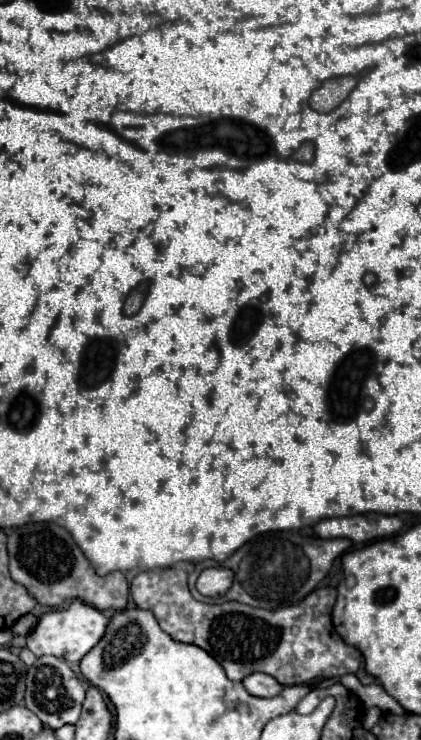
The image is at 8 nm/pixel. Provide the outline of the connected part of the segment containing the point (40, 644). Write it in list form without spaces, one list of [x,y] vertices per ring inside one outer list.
[[[72,601],[66,609],[54,609],[42,615],[42,619],[38,621],[36,629],[28,635],[28,649],[36,655],[54,655],[54,657],[62,657],[68,663],[78,663],[102,637],[104,631],[108,627],[110,619],[106,613],[82,603],[82,601]]]

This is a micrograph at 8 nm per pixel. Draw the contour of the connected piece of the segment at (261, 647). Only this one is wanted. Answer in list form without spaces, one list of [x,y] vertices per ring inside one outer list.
[[[168,567],[168,569],[138,573],[134,581],[130,583],[130,593],[138,609],[148,609],[154,613],[164,633],[168,633],[172,639],[180,643],[194,643],[202,647],[224,667],[228,679],[232,681],[242,681],[246,675],[254,671],[262,671],[262,673],[272,675],[284,687],[300,685],[300,683],[312,683],[316,679],[338,679],[346,673],[356,673],[362,661],[362,653],[356,647],[346,645],[332,623],[332,607],[338,595],[334,587],[316,589],[308,597],[304,597],[300,603],[292,607],[282,607],[276,611],[254,609],[254,607],[248,607],[236,601],[226,601],[220,605],[206,605],[206,603],[192,599],[188,583],[186,583],[186,571],[180,567]]]

